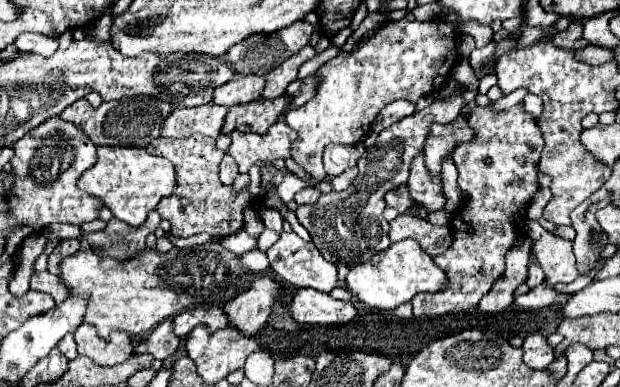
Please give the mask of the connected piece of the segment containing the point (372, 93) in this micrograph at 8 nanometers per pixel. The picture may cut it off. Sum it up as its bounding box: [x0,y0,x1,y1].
[284,20,458,182]

